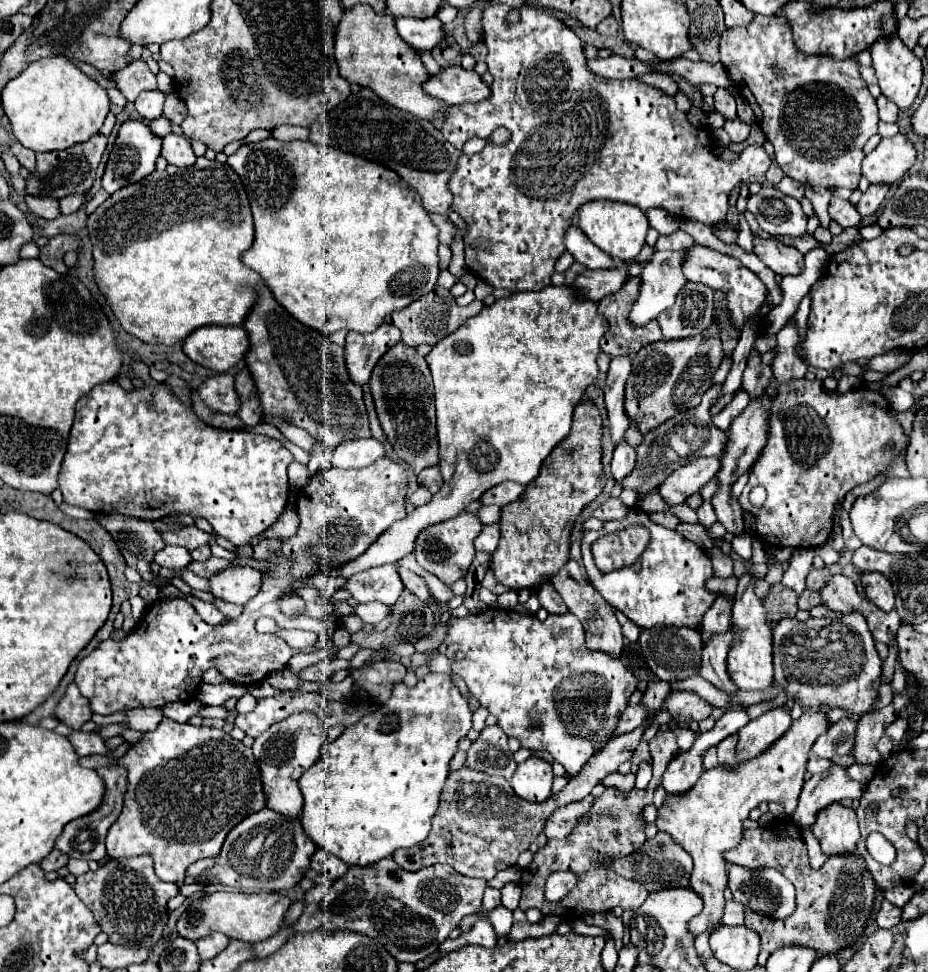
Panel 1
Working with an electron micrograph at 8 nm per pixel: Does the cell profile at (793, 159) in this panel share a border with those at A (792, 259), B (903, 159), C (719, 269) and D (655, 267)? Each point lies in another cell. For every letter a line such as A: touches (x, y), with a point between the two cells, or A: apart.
A: apart
B: touches (861, 164)
C: apart
D: apart

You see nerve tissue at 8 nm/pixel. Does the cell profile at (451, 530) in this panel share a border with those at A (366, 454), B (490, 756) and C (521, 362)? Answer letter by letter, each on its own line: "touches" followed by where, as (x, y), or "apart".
A: apart
B: apart
C: touches (434, 524)

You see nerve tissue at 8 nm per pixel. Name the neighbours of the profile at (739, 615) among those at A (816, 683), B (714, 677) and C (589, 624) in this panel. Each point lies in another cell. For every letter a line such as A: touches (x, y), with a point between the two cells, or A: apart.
A: touches (772, 653)
B: touches (727, 657)
C: apart

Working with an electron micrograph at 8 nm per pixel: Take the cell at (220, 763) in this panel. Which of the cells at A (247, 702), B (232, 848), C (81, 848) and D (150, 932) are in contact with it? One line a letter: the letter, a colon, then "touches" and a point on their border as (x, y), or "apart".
A: apart
B: touches (235, 826)
C: touches (122, 805)
D: touches (152, 865)

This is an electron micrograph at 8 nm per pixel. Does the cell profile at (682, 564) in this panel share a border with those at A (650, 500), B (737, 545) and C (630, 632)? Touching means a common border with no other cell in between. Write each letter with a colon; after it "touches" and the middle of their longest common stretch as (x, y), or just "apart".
A: touches (641, 510)
B: apart
C: touches (629, 618)

